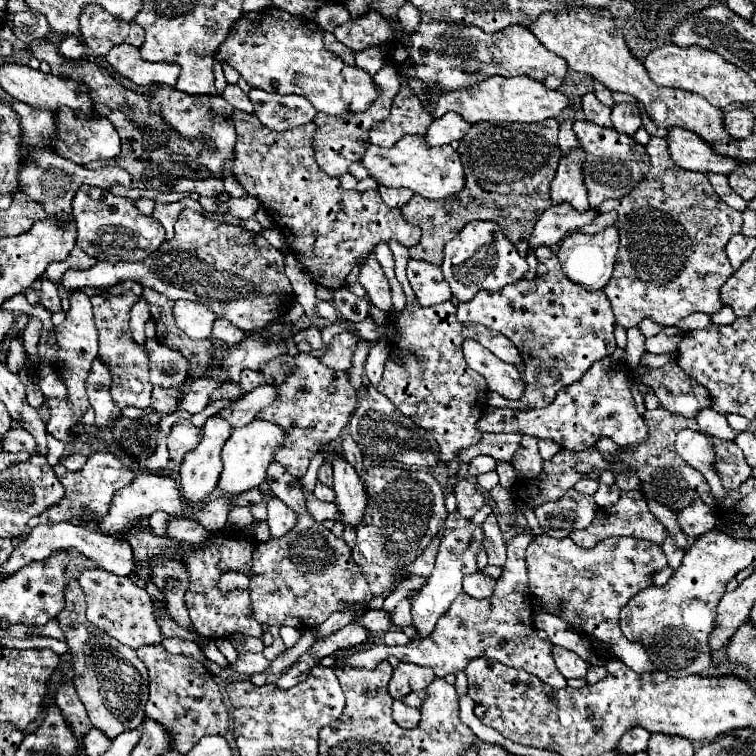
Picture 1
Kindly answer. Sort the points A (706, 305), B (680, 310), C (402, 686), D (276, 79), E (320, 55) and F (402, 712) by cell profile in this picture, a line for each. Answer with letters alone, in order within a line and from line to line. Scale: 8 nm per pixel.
A B
C
D E
F

